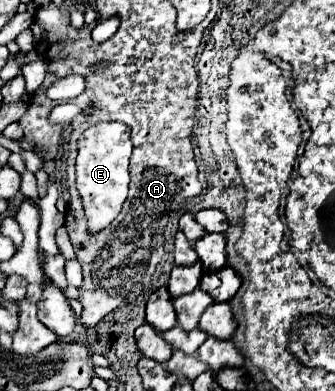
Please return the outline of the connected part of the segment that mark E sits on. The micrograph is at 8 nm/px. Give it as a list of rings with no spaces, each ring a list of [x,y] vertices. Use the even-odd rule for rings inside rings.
[[[121,122],[95,124],[87,128],[77,140],[77,160],[75,160],[77,182],[75,184],[77,184],[79,196],[83,198],[89,234],[99,234],[119,216],[121,206],[127,198],[131,150],[133,150],[133,144],[129,138],[129,128]]]

